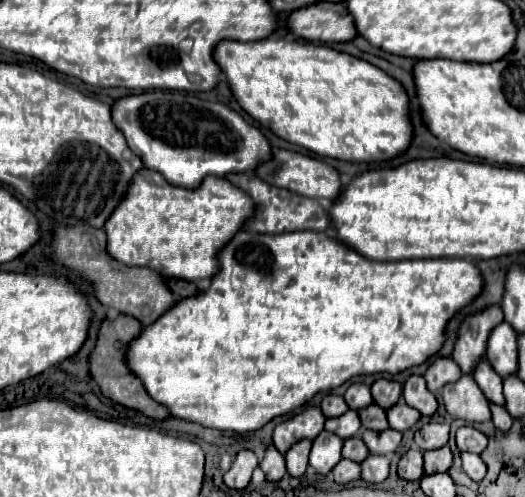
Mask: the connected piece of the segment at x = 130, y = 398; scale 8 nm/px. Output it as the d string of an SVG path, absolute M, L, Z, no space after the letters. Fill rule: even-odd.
M119 316L119 318L115 318L115 320L111 320L111 324L101 324L101 326L99 326L99 332L97 332L95 352L89 356L89 374L91 374L91 378L99 384L103 396L111 398L113 402L119 402L119 404L123 404L123 406L135 408L135 410L139 410L139 412L151 416L151 418L167 418L169 414L167 414L165 406L157 404L157 402L145 392L141 380L135 378L135 376L127 370L127 366L125 366L125 362L123 362L125 348L127 348L127 344L129 344L129 340L139 334L139 330L141 330L141 324L139 324L135 318L131 318L131 316L127 316L127 318L125 318L125 316Z

